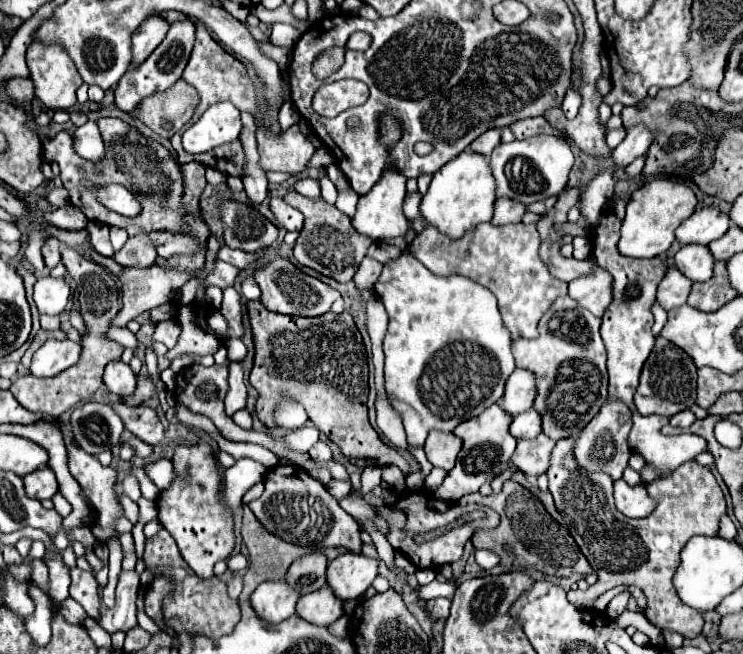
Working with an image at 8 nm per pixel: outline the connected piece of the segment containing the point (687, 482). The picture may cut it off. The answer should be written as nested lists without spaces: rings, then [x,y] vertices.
[[[573,437],[561,439],[557,441],[553,453],[551,453],[551,465],[547,469],[547,477],[549,477],[549,491],[555,499],[555,507],[557,511],[563,515],[565,525],[569,527],[573,539],[577,541],[581,553],[587,557],[589,565],[597,571],[599,581],[597,581],[597,593],[613,589],[617,585],[637,585],[643,589],[643,593],[647,595],[647,609],[645,609],[645,617],[657,625],[659,629],[665,631],[673,631],[679,633],[683,637],[697,637],[703,629],[703,613],[697,609],[687,607],[675,593],[673,587],[673,575],[679,567],[679,553],[685,547],[685,543],[695,537],[695,535],[717,535],[719,529],[719,519],[725,513],[725,497],[723,491],[717,483],[717,479],[713,477],[709,467],[703,467],[695,461],[683,463],[679,469],[675,469],[667,479],[659,479],[655,483],[647,485],[647,493],[655,499],[655,509],[649,517],[643,519],[629,519],[623,517],[623,513],[619,513],[613,505],[613,481],[611,477],[607,477],[605,473],[589,473],[585,469],[581,469],[575,463],[573,457]]]

